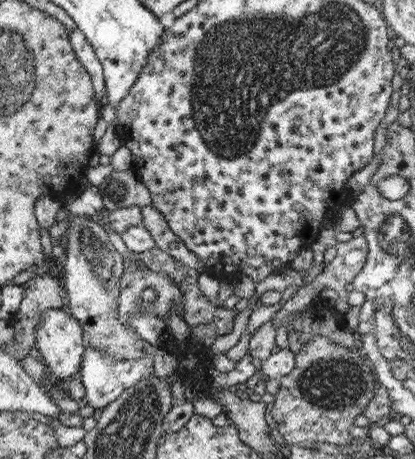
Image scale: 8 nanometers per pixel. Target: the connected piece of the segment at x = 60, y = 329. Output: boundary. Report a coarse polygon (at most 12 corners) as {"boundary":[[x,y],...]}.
{"boundary":[[65,307],[46,309],[34,346],[47,372],[69,379],[84,351]]}

